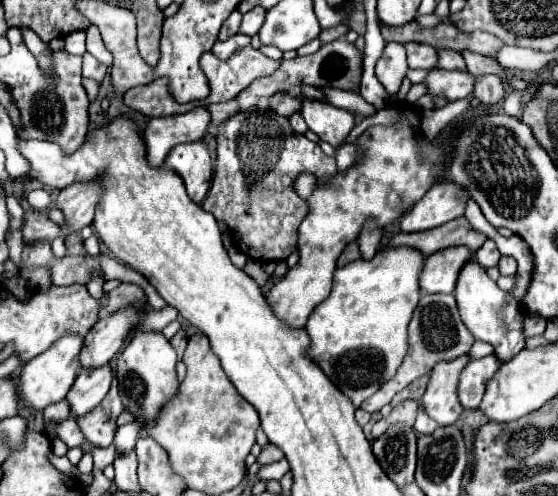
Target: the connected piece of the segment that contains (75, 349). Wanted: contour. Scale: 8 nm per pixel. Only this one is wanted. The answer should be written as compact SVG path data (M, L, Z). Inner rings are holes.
M70 333L66 337L60 337L50 349L46 349L46 353L30 359L24 365L22 375L20 375L18 393L20 393L22 401L28 407L40 411L40 409L48 407L50 403L62 401L66 397L66 393L70 391L70 387L74 383L74 377L82 369L82 365L78 365L78 353L82 349L82 341L84 341L84 337L82 335L74 335L74 333Z

